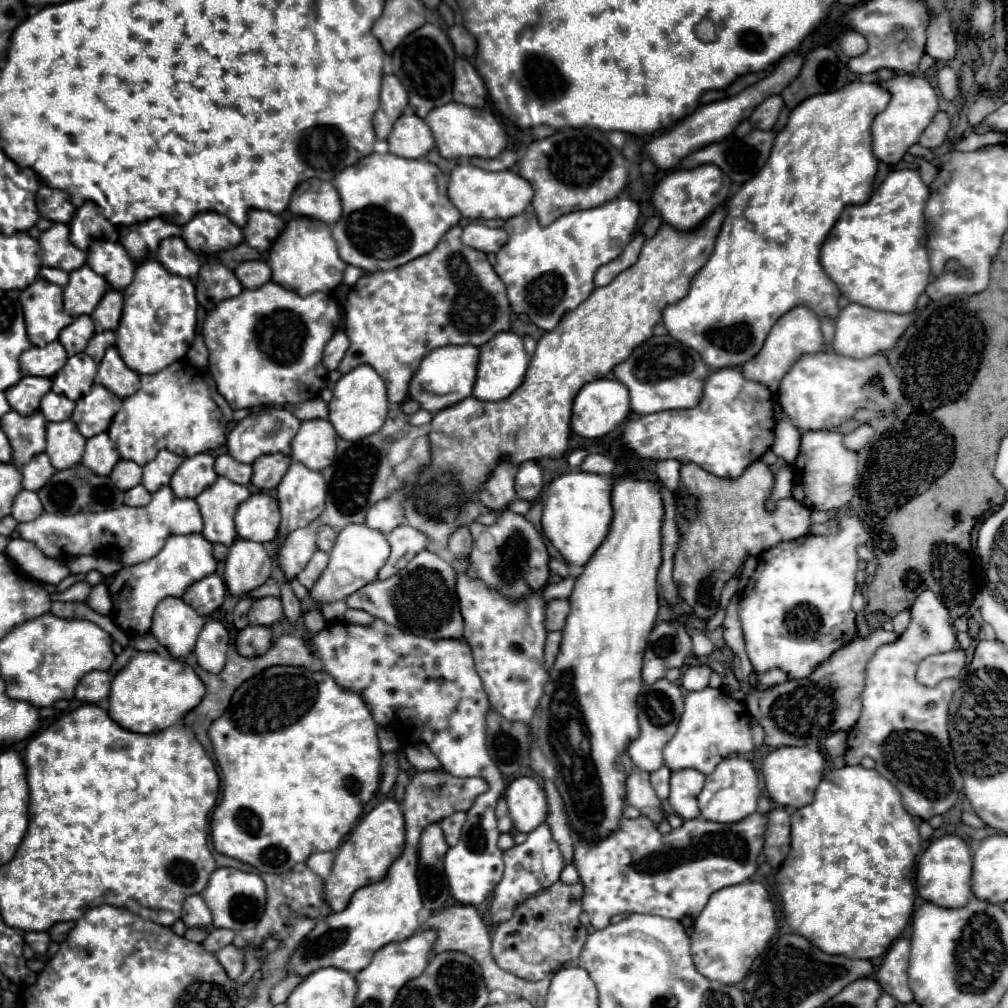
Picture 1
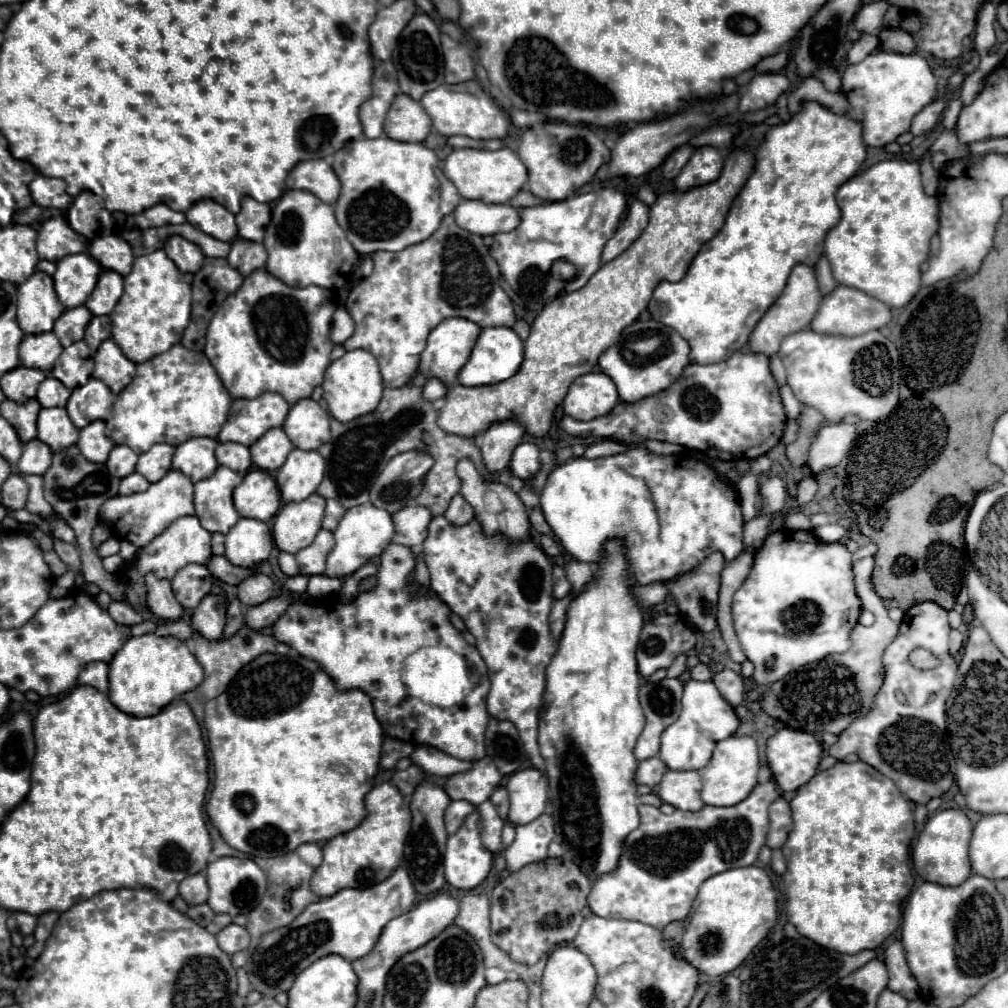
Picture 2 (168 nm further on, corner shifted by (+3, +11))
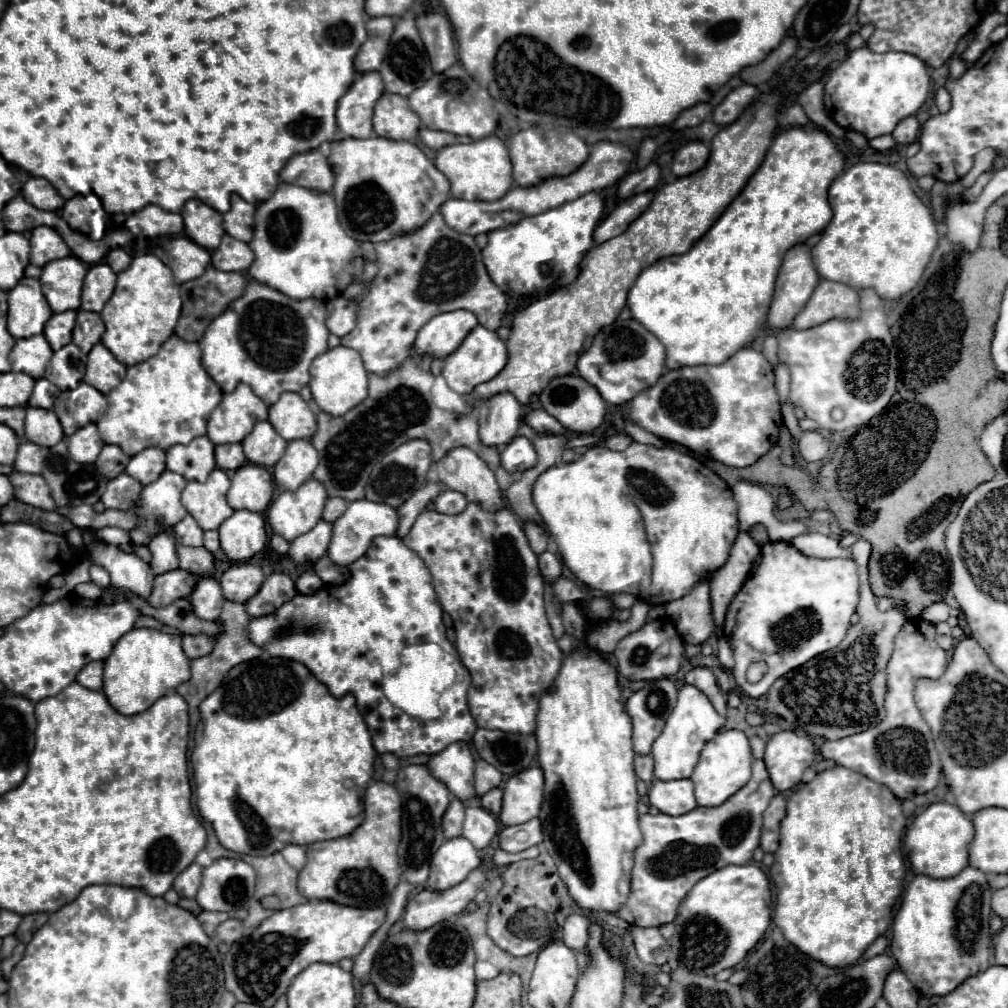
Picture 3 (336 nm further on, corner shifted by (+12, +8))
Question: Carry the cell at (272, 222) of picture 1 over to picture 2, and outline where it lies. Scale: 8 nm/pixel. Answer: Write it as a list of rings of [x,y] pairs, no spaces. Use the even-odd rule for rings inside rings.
[[[243,197],[241,211],[237,215],[239,237],[261,243],[269,219],[271,219],[271,207],[267,203],[259,203],[253,197]]]

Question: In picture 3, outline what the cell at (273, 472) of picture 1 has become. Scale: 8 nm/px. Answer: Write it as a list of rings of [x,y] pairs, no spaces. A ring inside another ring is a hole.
[[[258,422],[254,430],[242,440],[242,448],[248,462],[254,462],[258,466],[274,466],[288,442],[270,426],[270,422]]]

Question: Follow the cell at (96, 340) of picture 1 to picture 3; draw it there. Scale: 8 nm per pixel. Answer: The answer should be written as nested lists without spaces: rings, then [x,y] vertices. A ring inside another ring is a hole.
[[[78,310],[78,318],[76,318],[76,326],[74,326],[74,334],[72,334],[72,342],[82,350],[88,352],[94,344],[100,342],[104,334],[104,322],[100,318],[100,314],[96,312],[86,312],[86,310]]]

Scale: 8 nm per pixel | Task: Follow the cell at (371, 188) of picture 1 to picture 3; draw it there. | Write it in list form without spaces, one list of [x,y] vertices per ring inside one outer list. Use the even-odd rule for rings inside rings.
[[[346,138],[340,142],[332,142],[332,150],[328,156],[330,168],[334,170],[336,182],[332,196],[338,206],[338,220],[340,226],[350,234],[350,238],[358,242],[388,242],[390,238],[398,238],[402,234],[410,234],[422,228],[432,214],[436,214],[450,198],[450,184],[442,172],[426,158],[426,154],[414,142],[398,142],[388,138]]]

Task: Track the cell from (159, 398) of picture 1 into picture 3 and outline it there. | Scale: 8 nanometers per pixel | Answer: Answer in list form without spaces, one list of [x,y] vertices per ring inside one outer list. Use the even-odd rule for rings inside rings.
[[[170,336],[154,358],[128,368],[120,386],[108,394],[108,410],[96,426],[106,444],[120,446],[128,456],[150,446],[166,450],[174,444],[190,444],[194,438],[204,436],[208,416],[220,400],[222,390],[204,370],[198,344]]]

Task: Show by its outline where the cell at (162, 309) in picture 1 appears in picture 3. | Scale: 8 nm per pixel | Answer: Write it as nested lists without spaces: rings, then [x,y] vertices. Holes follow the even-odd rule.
[[[154,254],[134,256],[132,264],[118,274],[116,290],[106,302],[102,320],[106,332],[102,334],[102,344],[126,366],[144,362],[152,358],[160,346],[174,334],[180,316],[180,286],[174,282],[172,270]]]

